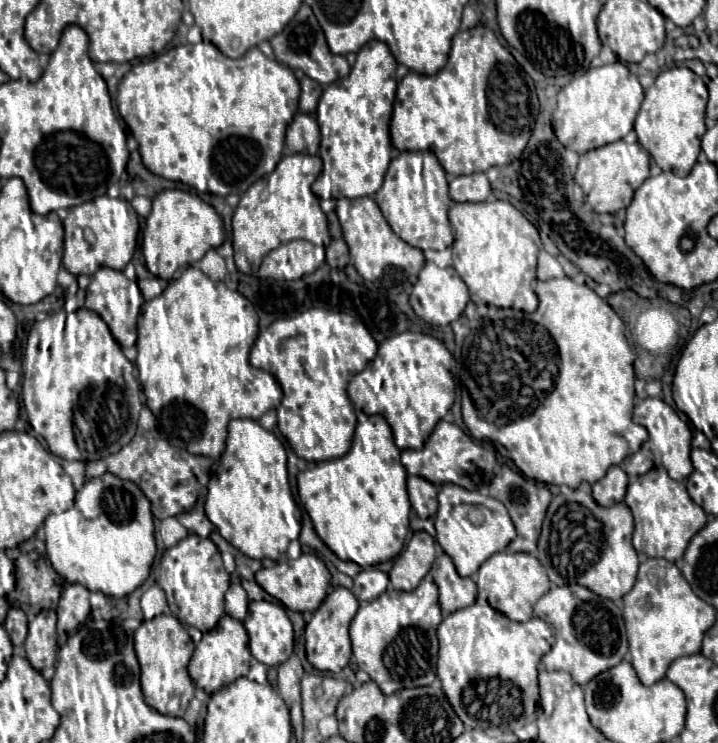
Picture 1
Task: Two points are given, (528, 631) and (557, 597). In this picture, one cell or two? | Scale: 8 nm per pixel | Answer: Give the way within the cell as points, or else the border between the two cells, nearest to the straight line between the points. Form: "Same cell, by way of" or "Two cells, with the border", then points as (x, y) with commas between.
Two cells, with the border (534, 608), (534, 614), (536, 614), (538, 618), (544, 620), (544, 622), (547, 622), (554, 629), (554, 634)

